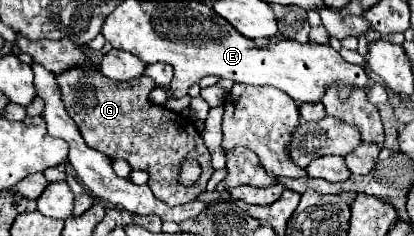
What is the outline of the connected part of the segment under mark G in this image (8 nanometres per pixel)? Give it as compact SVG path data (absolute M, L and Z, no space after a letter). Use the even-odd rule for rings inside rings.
M74 67L58 75L58 85L64 107L78 125L84 141L110 159L124 159L132 165L132 169L148 171L148 185L154 195L158 195L158 199L168 205L182 205L194 201L200 193L206 191L206 183L214 173L210 165L210 151L206 149L190 117L148 101L150 91L156 87L150 77L142 75L130 83L114 83L102 73ZM184 159L196 159L202 167L200 179L190 187L180 183L180 169Z

